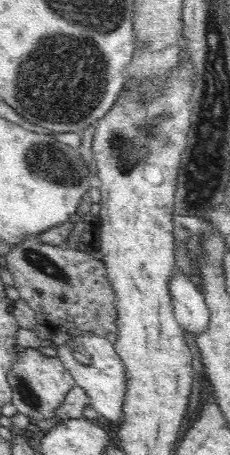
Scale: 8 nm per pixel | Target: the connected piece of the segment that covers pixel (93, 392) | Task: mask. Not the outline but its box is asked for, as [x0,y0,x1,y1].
[57,335,126,421]

